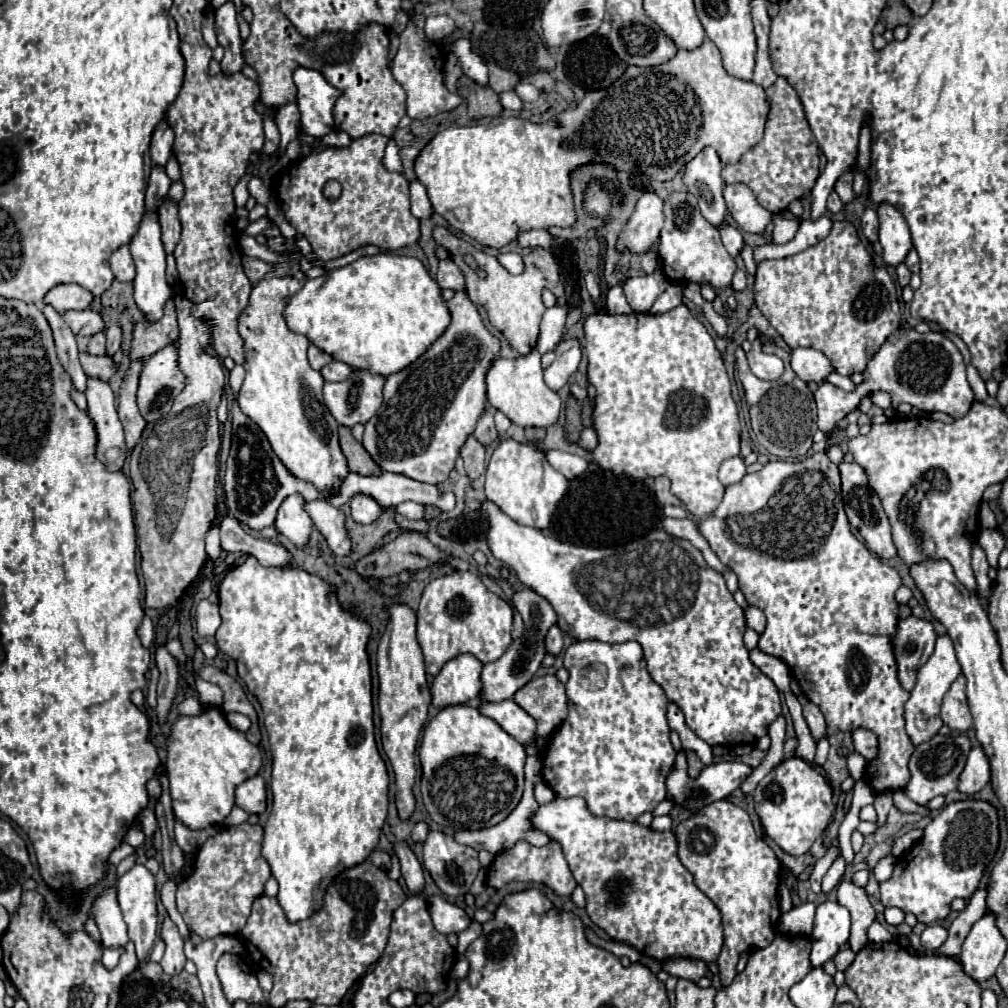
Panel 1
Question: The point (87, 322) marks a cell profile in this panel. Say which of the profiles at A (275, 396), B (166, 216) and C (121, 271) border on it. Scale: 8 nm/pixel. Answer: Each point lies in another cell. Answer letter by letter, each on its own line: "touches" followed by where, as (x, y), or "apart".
A: apart
B: apart
C: apart

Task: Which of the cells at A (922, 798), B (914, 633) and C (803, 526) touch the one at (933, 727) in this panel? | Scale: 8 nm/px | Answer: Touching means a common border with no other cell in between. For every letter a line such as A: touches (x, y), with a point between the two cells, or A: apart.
A: touches (928, 739)
B: touches (923, 661)
C: touches (905, 722)

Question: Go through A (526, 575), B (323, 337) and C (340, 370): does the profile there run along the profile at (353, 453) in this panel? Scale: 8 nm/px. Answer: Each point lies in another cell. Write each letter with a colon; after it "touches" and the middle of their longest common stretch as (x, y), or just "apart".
A: apart
B: apart
C: apart

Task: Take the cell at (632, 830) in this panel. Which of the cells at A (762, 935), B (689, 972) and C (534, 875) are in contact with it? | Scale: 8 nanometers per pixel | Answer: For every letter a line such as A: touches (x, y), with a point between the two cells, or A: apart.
A: touches (701, 890)
B: touches (687, 958)
C: touches (566, 859)

